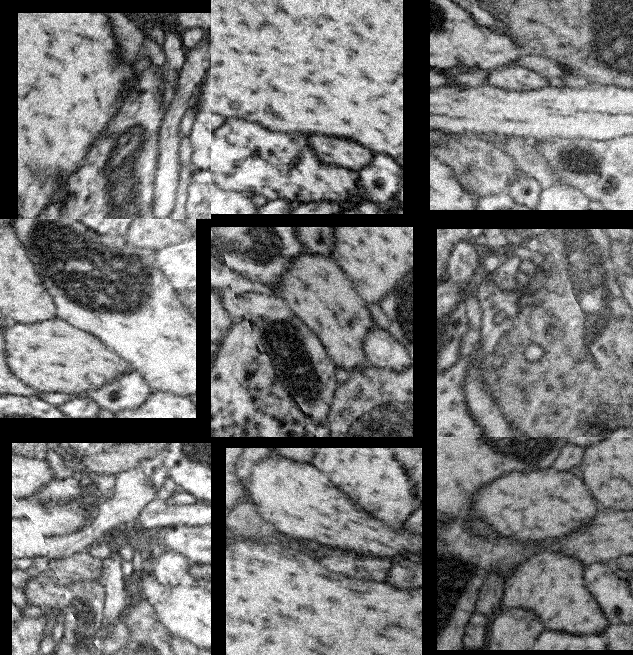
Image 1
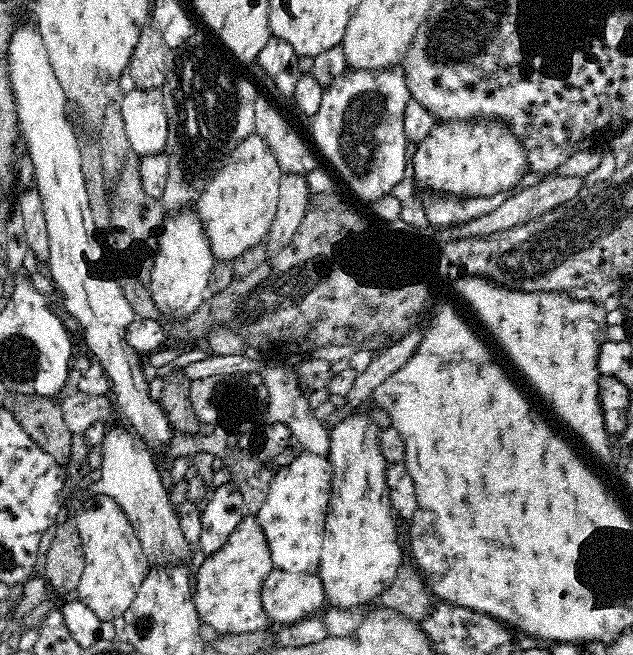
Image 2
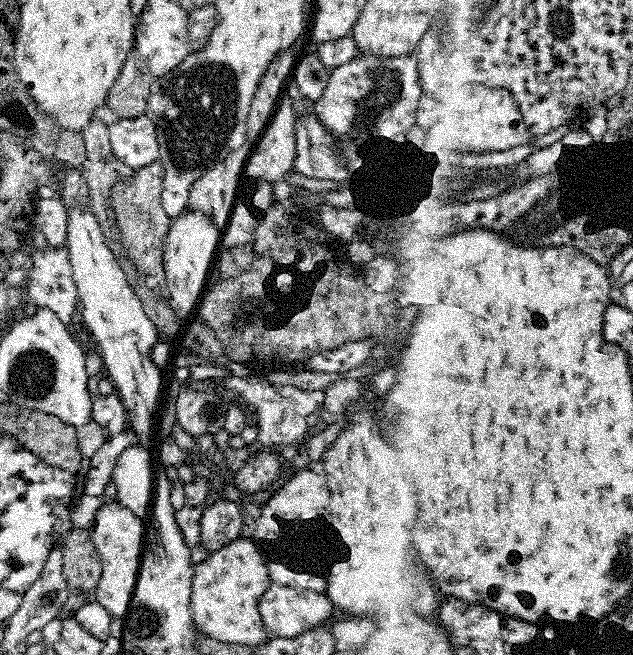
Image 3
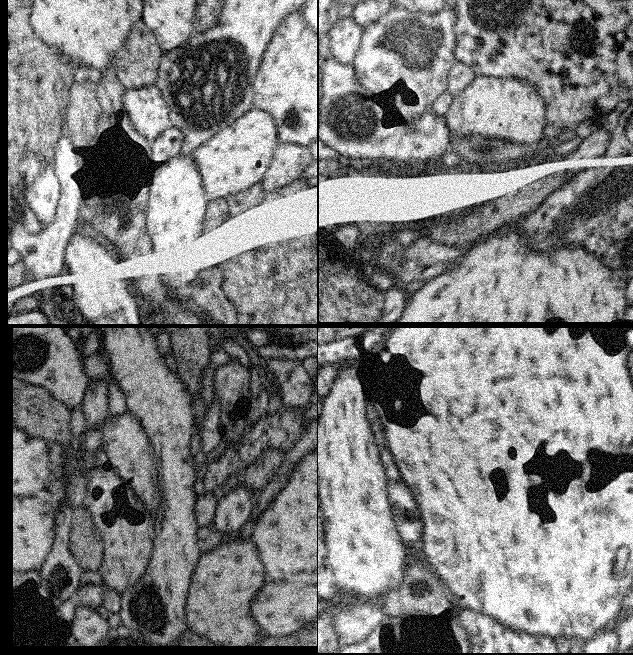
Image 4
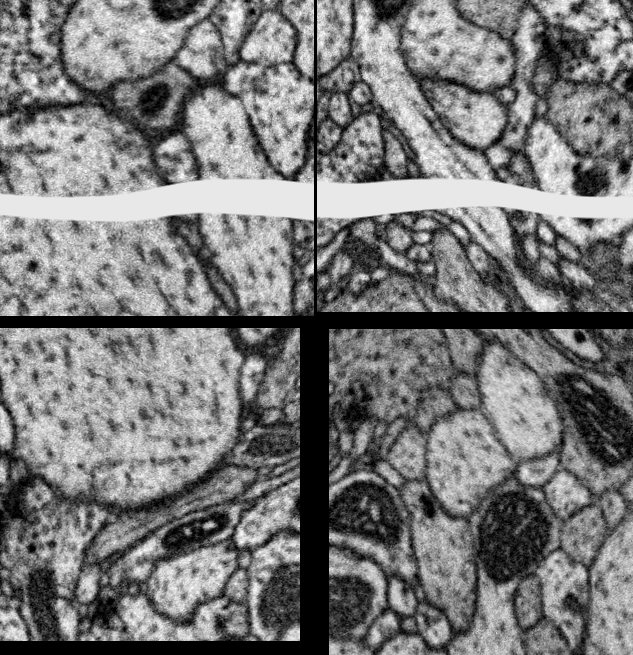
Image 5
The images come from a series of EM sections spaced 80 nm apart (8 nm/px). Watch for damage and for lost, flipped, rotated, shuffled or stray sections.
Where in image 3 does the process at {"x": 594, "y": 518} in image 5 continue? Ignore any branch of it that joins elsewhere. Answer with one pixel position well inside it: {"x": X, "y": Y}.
{"x": 129, "y": 96}

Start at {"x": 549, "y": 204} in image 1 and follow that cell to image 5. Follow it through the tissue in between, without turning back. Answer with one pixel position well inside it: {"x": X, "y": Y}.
{"x": 568, "y": 498}

